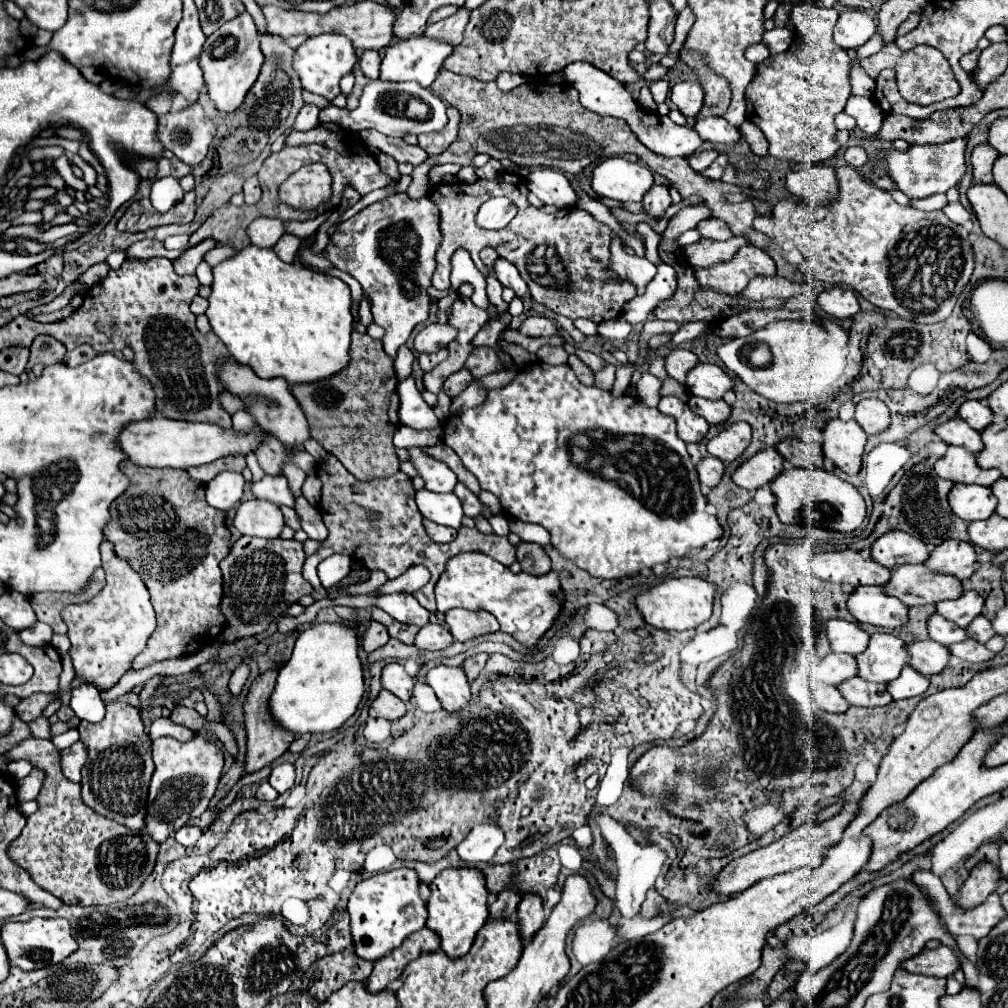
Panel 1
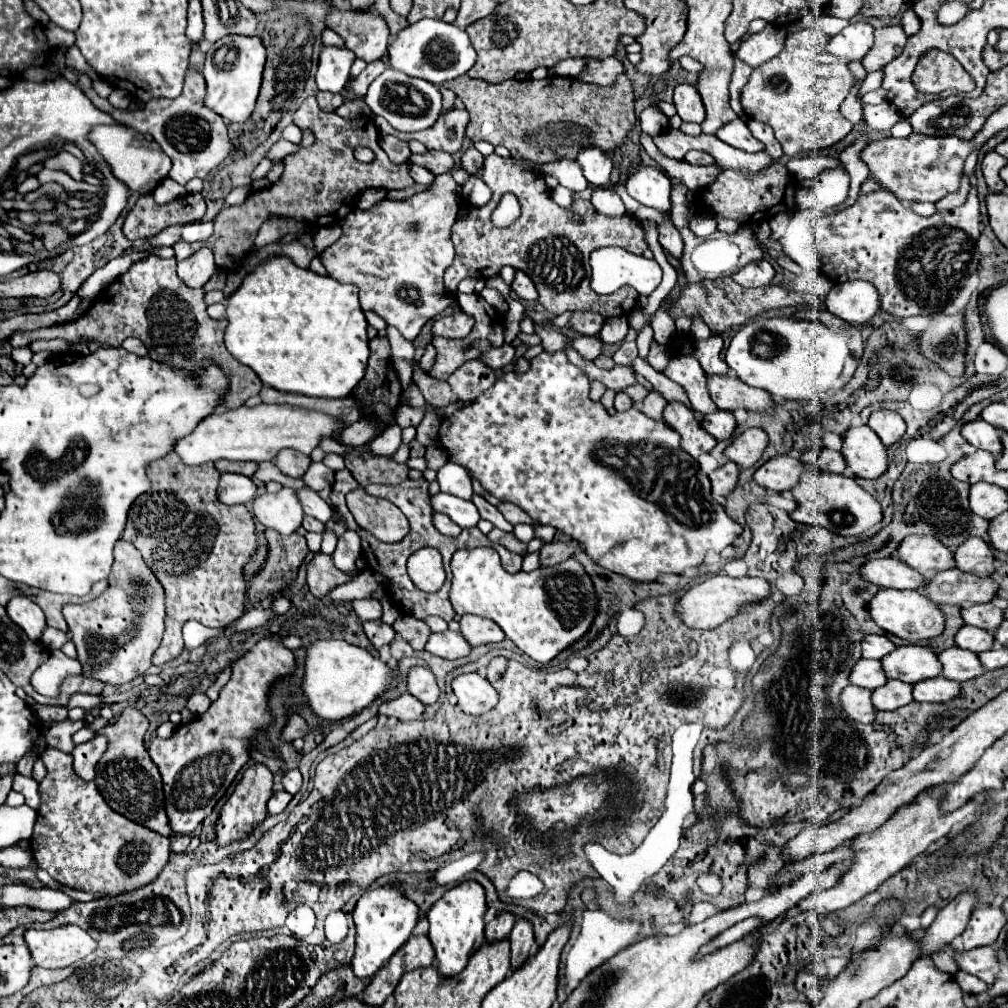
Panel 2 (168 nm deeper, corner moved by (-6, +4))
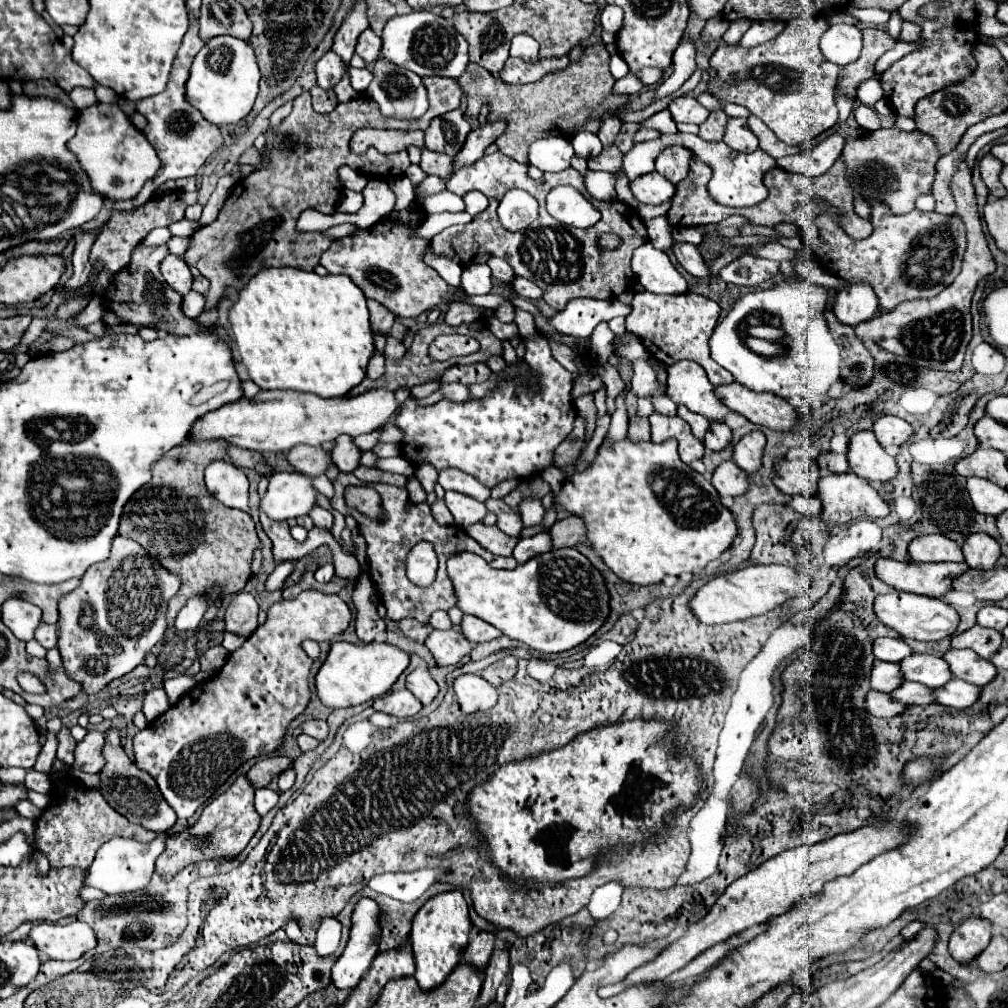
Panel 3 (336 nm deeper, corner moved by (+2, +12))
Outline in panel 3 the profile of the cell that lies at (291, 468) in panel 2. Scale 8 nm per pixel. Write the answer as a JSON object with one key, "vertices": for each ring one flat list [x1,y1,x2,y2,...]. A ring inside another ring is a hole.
{"vertices":[[310,445,292,447,286,459,296,471,312,475,312,477,326,473,328,467,334,463,328,451,324,451,322,447,310,447]]}

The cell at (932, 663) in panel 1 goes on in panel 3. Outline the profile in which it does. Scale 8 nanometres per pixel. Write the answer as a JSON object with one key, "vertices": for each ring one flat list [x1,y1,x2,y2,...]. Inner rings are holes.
{"vertices":[[950,649,944,659,950,665,954,677,974,683,978,687,988,685,998,675,998,669,988,659,978,657,972,649]]}

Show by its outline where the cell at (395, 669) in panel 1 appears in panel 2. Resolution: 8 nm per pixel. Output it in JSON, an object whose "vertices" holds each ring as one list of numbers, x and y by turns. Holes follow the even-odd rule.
{"vertices":[[412,667,408,671,406,689,408,689,410,695,414,695,424,705,434,703,440,697,440,689,436,685,434,673,428,667]]}

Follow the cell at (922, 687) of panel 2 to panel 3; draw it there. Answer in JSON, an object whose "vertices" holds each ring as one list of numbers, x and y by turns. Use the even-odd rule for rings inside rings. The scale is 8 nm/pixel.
{"vertices":[[952,679,950,683,946,683,940,689,934,689,936,699,946,705,946,707,954,707,954,709,968,709,972,707,978,699,980,699,982,689,978,685,970,685,962,679]]}

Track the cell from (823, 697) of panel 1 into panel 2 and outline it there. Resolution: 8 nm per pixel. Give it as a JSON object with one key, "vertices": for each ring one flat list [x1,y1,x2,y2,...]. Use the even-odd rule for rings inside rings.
{"vertices":[[848,685,846,689,842,689,840,693,840,705,844,709,844,713,860,723,870,723,874,719,872,713,872,703,870,703,870,691,862,689,862,687,854,687]]}

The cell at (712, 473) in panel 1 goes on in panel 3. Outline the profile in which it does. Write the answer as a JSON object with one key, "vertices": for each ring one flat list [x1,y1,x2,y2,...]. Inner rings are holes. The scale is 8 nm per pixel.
{"vertices":[[726,461,714,471,712,485,722,497,726,497,726,495,728,497,740,497,750,487,748,485,748,473,744,469,740,469,734,461]]}

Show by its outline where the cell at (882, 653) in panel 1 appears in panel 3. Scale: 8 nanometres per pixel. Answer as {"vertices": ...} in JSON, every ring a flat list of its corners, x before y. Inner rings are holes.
{"vertices":[[914,653,914,655,906,657,900,663,900,667,902,667,902,673,908,681,924,683,930,689,938,689,938,687,942,687,942,685,946,685,948,681,954,679,946,661,940,659,940,657,934,657,934,655]]}

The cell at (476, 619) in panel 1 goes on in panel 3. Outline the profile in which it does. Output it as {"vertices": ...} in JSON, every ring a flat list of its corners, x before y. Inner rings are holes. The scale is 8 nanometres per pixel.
{"vertices":[[464,615,462,633,470,643,492,641,492,639,498,639,502,635,496,627,492,627,490,623,486,623,486,621,478,619,478,617,472,617,472,615]]}

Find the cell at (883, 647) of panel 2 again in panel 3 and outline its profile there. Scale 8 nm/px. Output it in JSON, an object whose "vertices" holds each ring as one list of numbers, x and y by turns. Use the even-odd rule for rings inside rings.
{"vertices":[[876,639,874,641,874,655,880,661,888,661,888,663,900,663,902,659,906,659,910,653,914,653,910,649,910,645,902,639]]}

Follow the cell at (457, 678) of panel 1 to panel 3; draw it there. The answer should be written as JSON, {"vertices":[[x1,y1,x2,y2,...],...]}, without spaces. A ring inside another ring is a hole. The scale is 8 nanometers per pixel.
{"vertices":[[462,675,462,677,458,677,454,681,454,693,456,693,460,709,464,713,488,711,498,701,496,689,488,681,484,681,480,675]]}

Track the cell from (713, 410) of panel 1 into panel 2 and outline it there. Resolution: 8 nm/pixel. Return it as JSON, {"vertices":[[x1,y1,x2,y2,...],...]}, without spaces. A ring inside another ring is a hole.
{"vertices":[[718,409,718,411,706,415,706,421,702,421,702,427,712,437,716,437,718,441,722,441,722,439,730,439,732,437,734,427,736,427,736,419,734,419,732,413,726,413,726,411]]}

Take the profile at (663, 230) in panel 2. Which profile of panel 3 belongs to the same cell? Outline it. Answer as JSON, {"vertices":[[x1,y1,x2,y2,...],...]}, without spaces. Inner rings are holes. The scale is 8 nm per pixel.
{"vertices":[[682,243,682,245,674,245,672,251,674,251,678,263,680,263,692,277,706,279,706,277,712,275,710,269,708,269,708,265,706,265,704,259,702,259,698,247,694,247,694,245,690,245,690,243]]}

